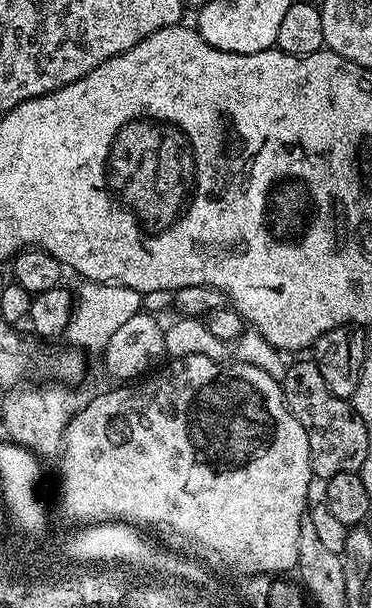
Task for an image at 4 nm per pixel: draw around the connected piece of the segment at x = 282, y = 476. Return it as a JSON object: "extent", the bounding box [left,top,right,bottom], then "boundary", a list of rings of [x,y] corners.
{"extent":[57,356,313,576],"boundary":[[[185,356],[171,358],[167,363],[169,364],[164,370],[156,369],[150,376],[134,384],[119,384],[115,386],[116,390],[107,390],[104,394],[97,395],[92,402],[90,399],[82,410],[75,413],[74,420],[65,428],[63,448],[57,458],[60,512],[73,522],[71,524],[126,520],[139,528],[152,526],[153,529],[160,530],[171,538],[180,538],[181,541],[188,542],[200,554],[199,558],[206,560],[212,567],[228,566],[231,570],[240,570],[243,576],[255,574],[283,576],[287,574],[286,570],[294,571],[297,567],[297,536],[301,536],[301,524],[305,521],[305,511],[309,506],[307,493],[311,490],[313,475],[309,436],[305,436],[305,428],[301,428],[301,424],[297,424],[297,420],[289,412],[283,399],[281,382],[273,380],[268,372],[248,362],[236,360],[219,362],[206,356]]]}

